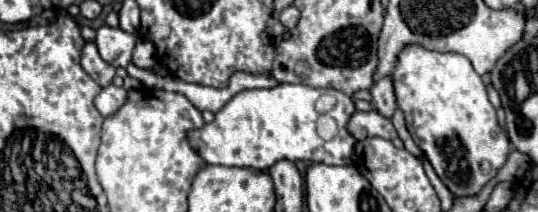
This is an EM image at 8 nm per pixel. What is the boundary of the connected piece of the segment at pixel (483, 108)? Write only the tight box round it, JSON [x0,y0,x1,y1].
[391,44,509,196]

